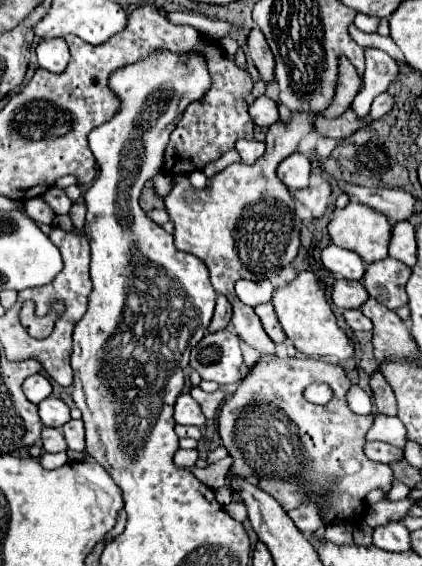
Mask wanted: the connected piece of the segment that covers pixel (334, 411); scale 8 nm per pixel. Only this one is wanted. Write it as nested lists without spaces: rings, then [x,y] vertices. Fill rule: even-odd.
[[[313,357],[269,359],[253,365],[219,411],[219,435],[233,457],[229,471],[243,479],[257,475],[261,491],[277,499],[285,511],[299,507],[311,495],[319,495],[327,499],[327,511],[323,511],[327,525],[335,521],[361,523],[367,493],[377,487],[389,493],[393,473],[389,465],[375,463],[363,455],[371,415],[355,415],[349,409],[345,401],[349,385],[351,381],[341,365]],[[315,381],[331,387],[333,397],[327,405],[315,405],[305,399],[305,389]]]

